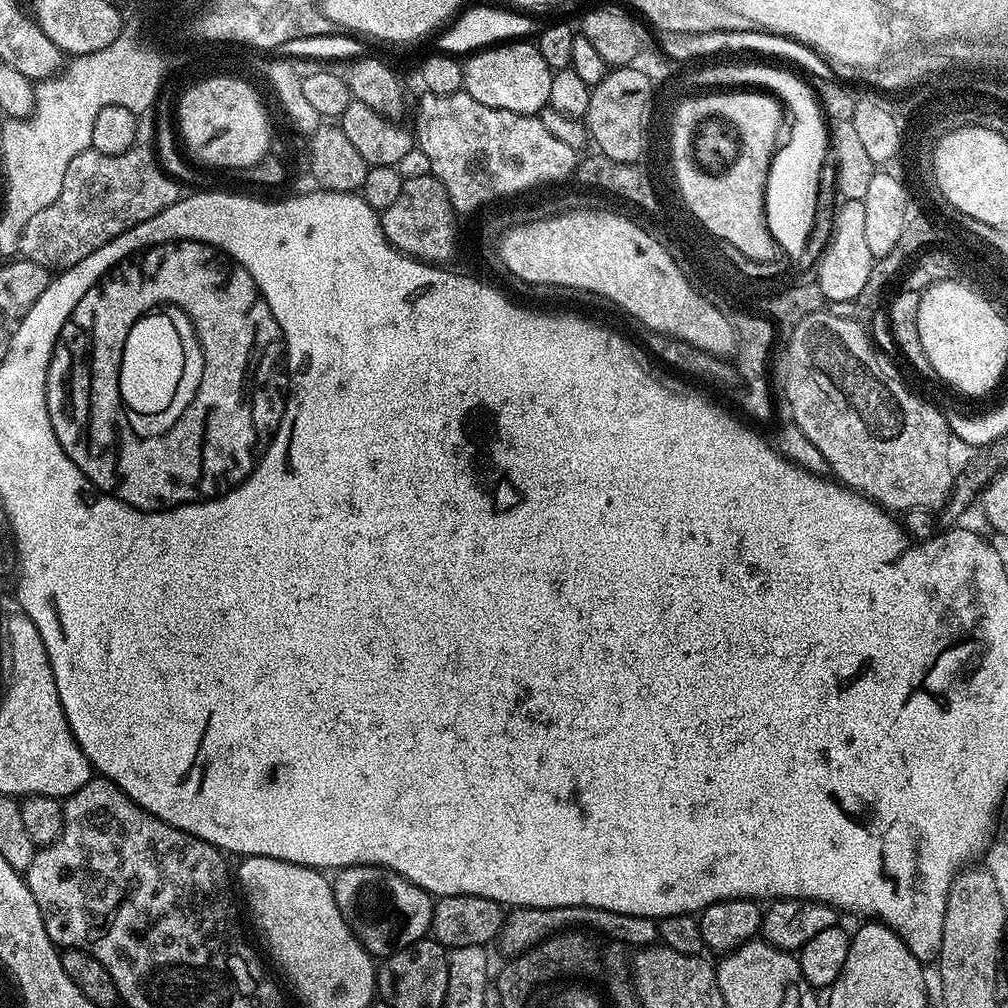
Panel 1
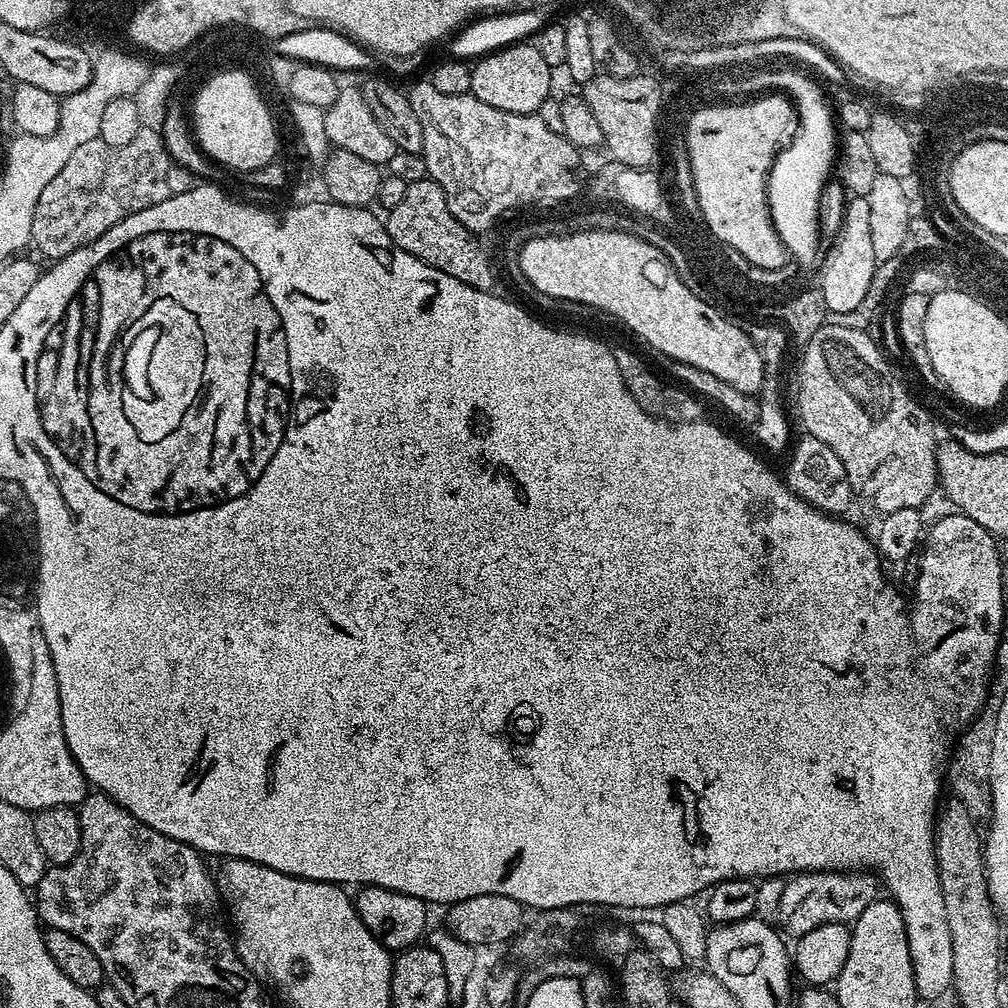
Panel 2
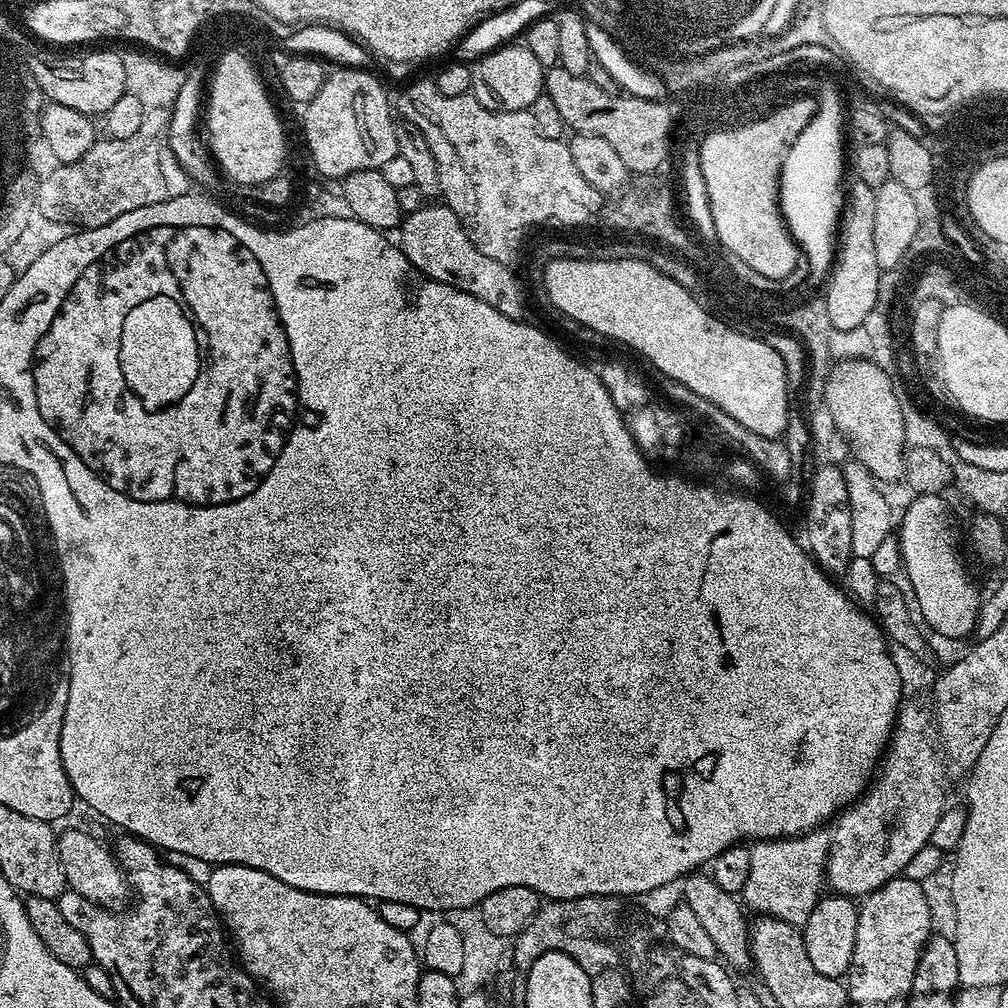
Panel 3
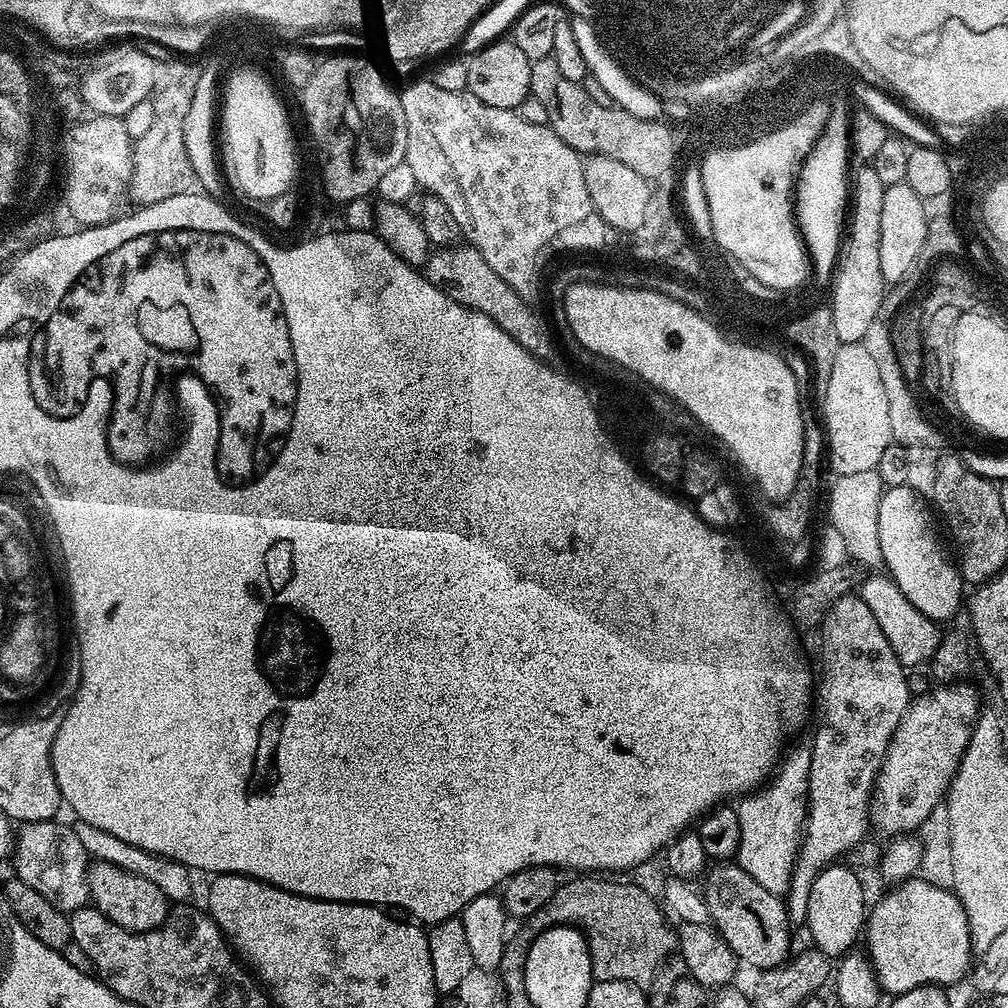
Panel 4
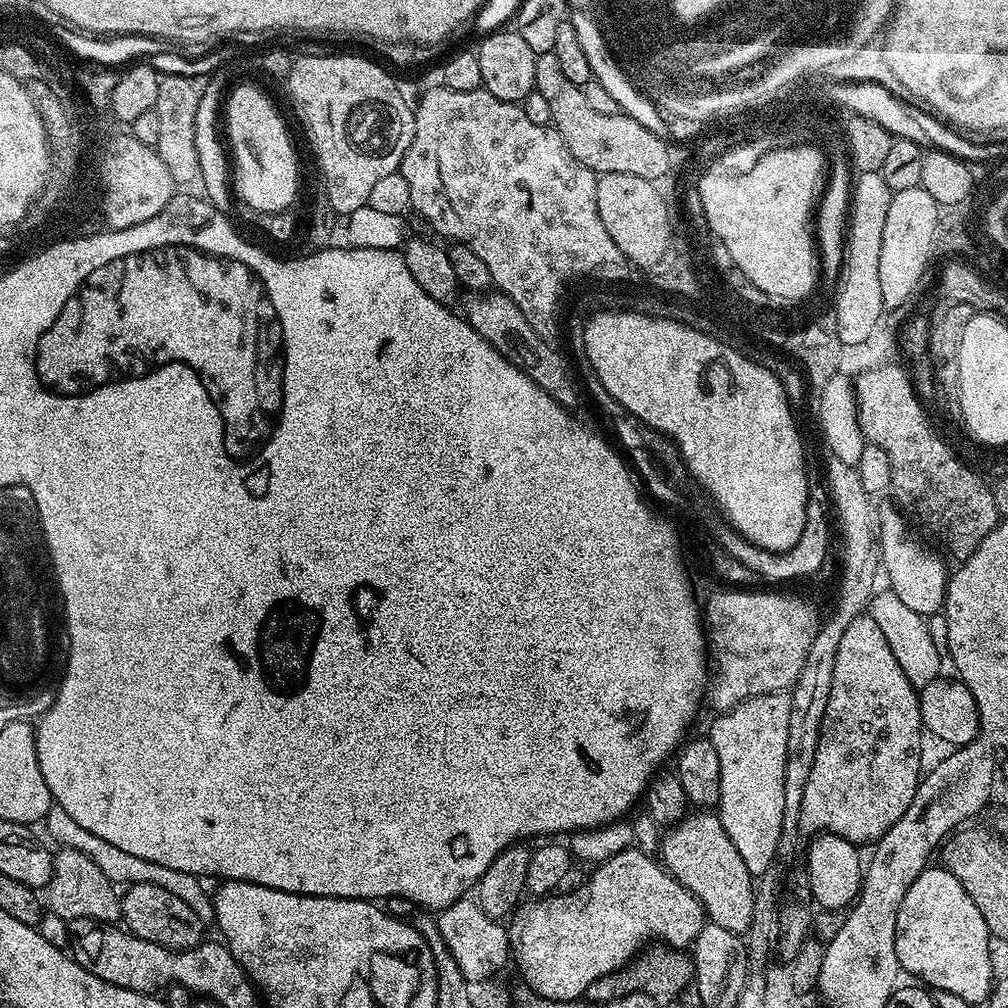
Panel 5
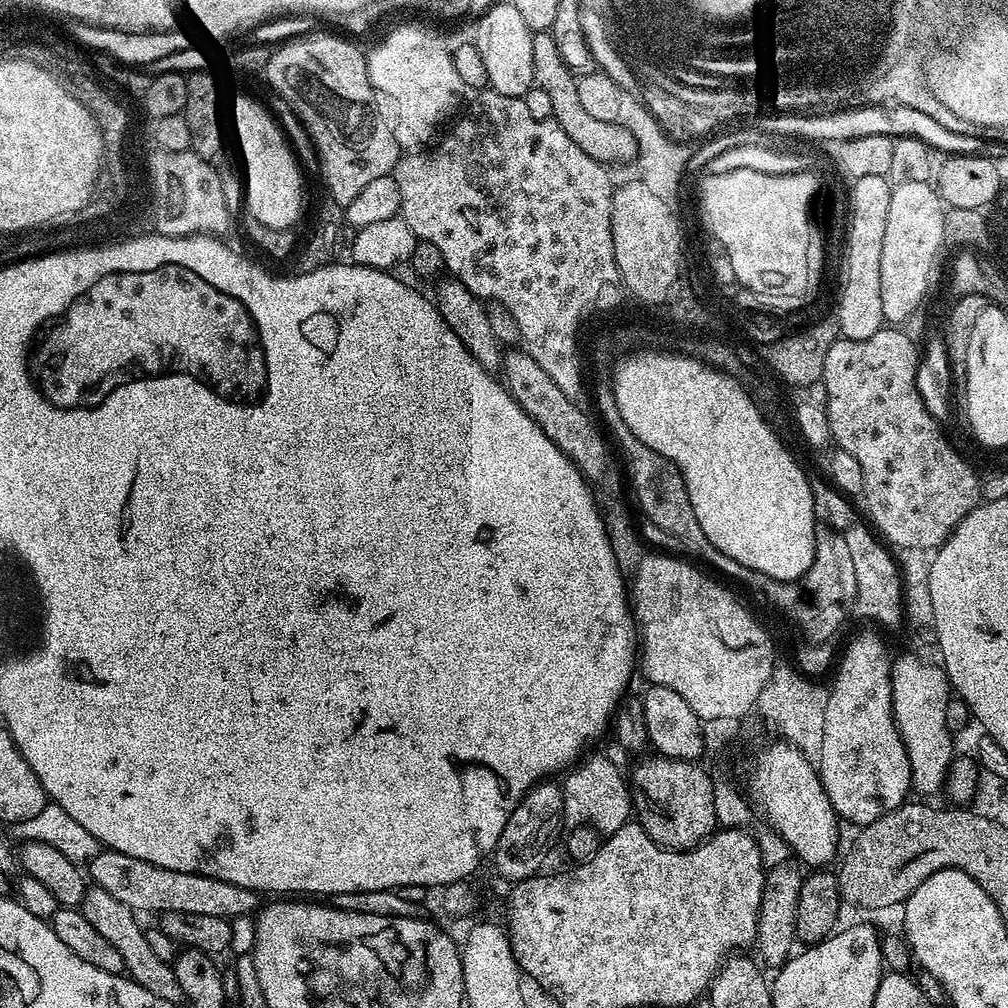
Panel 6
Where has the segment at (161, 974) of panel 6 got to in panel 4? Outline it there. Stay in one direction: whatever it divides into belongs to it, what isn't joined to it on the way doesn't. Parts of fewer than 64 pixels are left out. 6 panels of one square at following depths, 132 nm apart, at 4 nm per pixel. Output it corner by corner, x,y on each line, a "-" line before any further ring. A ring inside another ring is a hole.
43,820
23,825
16,837
14,855
10,864
16,867
15,879
34,886
46,902
54,902
58,910
66,913
76,912
89,903
88,865
90,857
82,842
78,842
75,827
60,824
56,820

